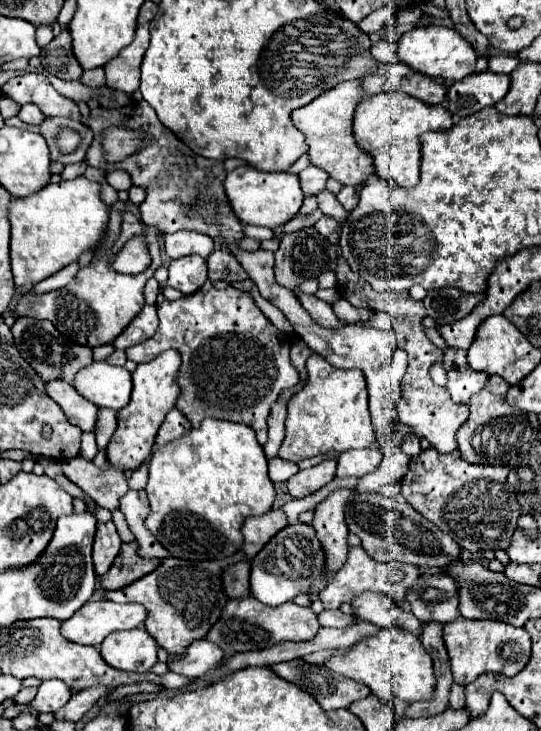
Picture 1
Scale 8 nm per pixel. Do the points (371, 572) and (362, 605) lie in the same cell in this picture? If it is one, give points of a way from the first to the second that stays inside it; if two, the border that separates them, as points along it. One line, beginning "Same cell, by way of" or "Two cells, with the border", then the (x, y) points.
Two cells, with the border (350, 603), (361, 592), (375, 591), (386, 594), (394, 598), (395, 602), (403, 604)

